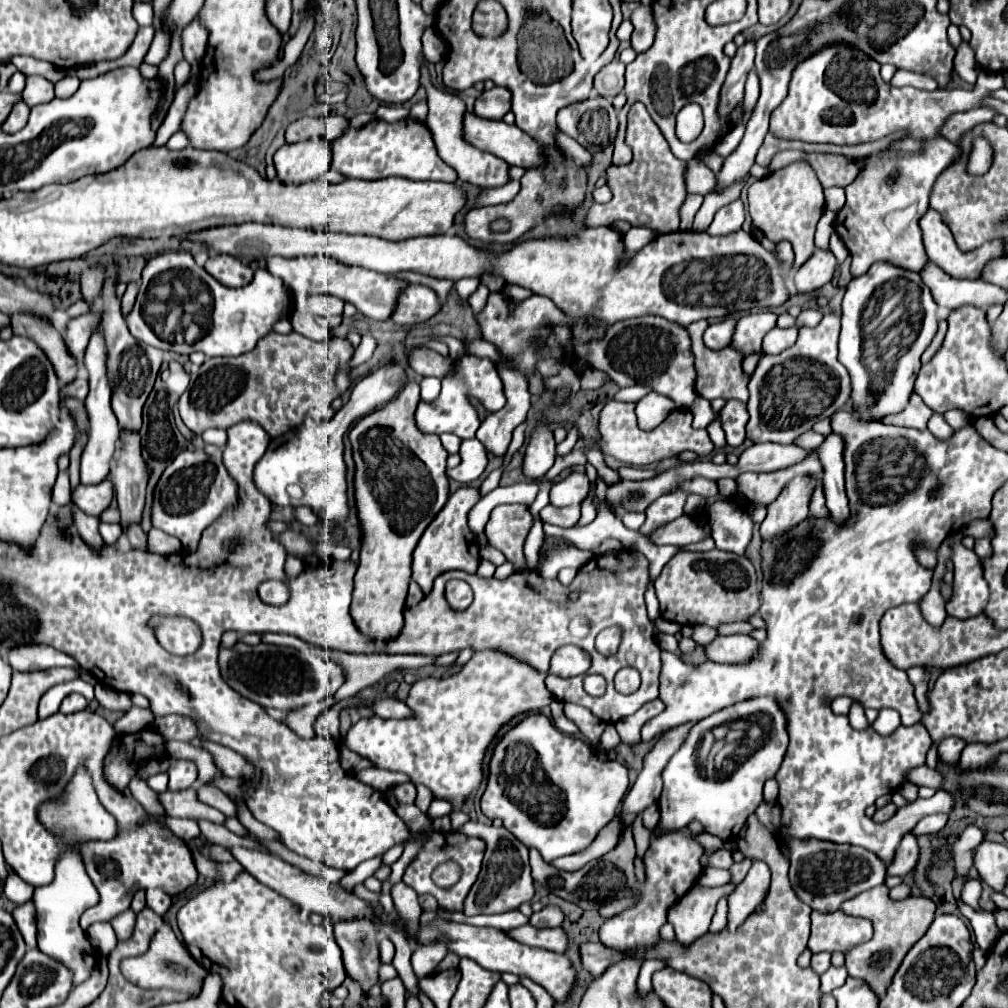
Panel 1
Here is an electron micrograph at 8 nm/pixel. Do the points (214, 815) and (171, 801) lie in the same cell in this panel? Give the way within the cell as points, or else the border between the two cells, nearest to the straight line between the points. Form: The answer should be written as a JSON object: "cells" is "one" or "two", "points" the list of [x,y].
{"cells":"one","points":[[193,808]]}

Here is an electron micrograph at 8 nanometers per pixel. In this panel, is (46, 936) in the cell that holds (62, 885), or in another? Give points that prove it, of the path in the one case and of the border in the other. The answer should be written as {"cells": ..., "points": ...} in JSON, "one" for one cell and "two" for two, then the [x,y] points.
{"cells":"one","points":[[58,912]]}

